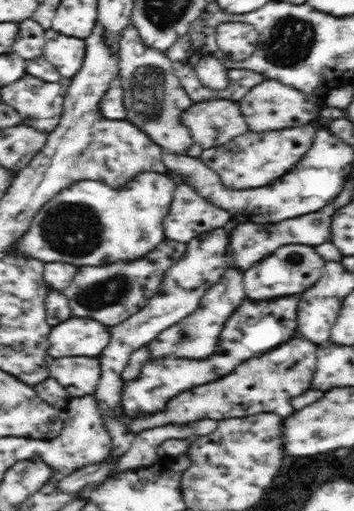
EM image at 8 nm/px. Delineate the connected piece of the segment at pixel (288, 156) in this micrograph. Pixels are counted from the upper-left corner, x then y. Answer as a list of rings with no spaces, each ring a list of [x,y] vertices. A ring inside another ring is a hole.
[[[311,124],[297,128],[282,128],[276,131],[247,132],[233,138],[231,142],[204,149],[197,158],[221,177],[223,185],[230,189],[259,188],[285,176],[301,158],[309,152],[315,140],[317,128]]]

